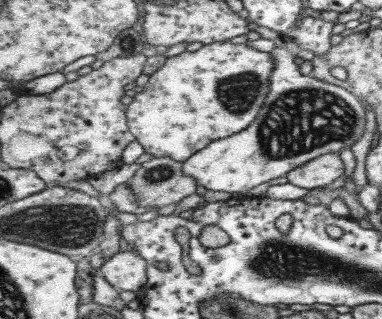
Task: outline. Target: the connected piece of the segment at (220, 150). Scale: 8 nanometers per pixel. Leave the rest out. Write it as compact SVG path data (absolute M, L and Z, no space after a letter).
M276 47L271 55L274 68L269 78L269 91L256 120L238 134L210 142L183 162L183 174L191 176L202 191L237 192L244 196L262 182L285 176L290 170L313 158L321 157L322 154L339 154L342 148L351 148L354 142L360 140L366 124L366 110L358 97L337 84L302 75L299 66L294 63L294 56L286 47Z

